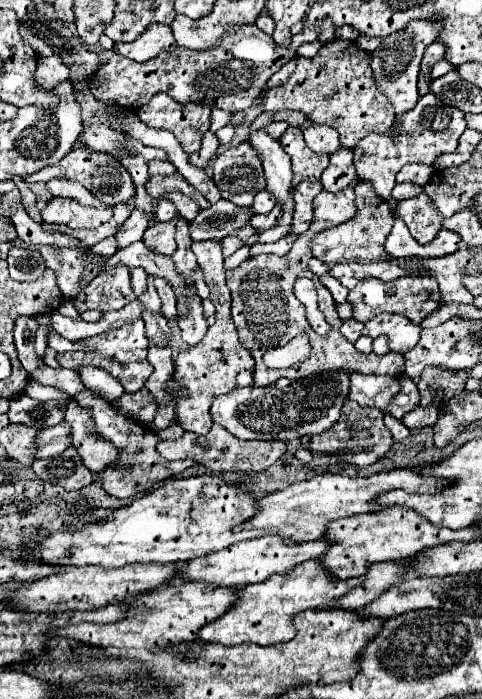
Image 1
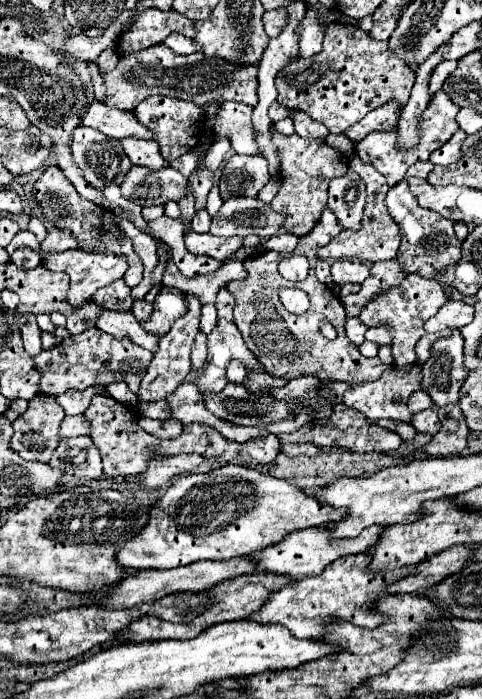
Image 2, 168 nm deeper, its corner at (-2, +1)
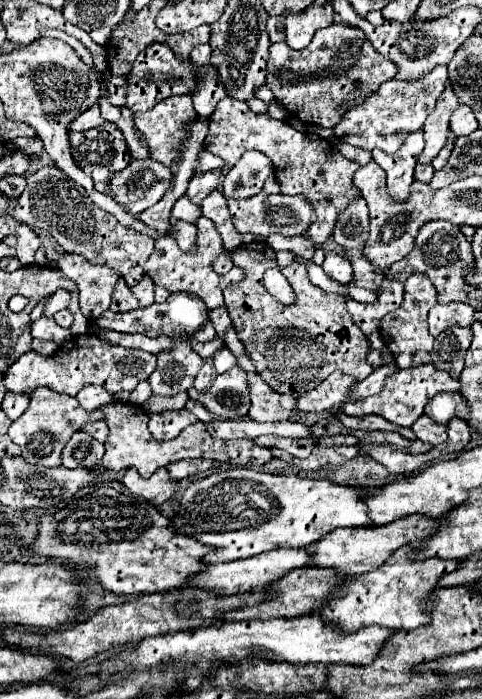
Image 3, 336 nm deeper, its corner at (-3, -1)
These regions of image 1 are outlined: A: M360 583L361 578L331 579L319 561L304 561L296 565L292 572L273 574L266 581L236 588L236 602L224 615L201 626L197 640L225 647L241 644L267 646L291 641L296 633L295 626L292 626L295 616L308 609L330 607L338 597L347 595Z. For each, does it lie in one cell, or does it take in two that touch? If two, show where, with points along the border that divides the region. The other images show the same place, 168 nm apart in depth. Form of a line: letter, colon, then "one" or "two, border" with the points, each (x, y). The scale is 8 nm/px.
A: one

